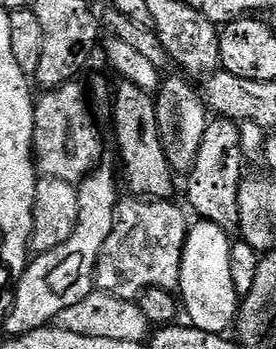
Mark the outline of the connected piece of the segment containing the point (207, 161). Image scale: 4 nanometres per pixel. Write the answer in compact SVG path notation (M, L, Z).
M217 116L210 121L199 146L199 156L187 175L189 202L198 219L215 224L226 232L233 232L240 224L239 190L246 173L247 159L241 147L241 127L232 118Z

